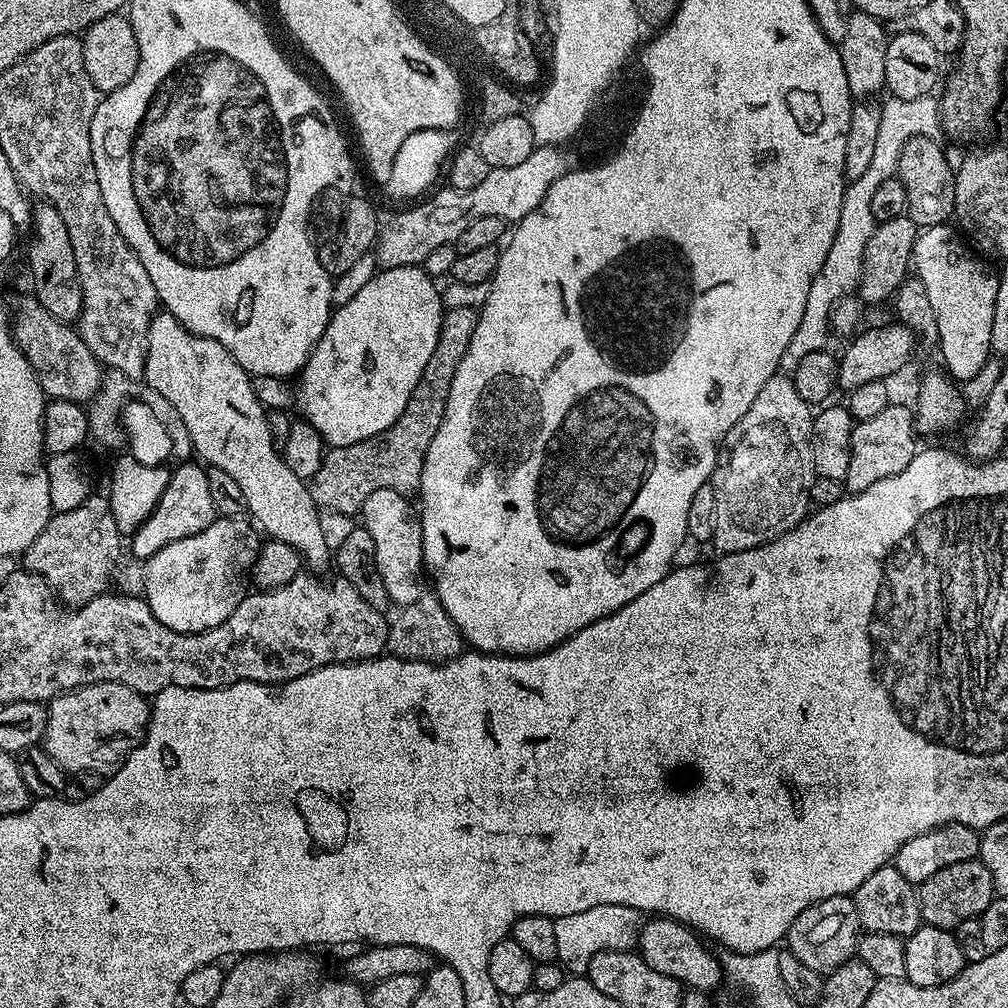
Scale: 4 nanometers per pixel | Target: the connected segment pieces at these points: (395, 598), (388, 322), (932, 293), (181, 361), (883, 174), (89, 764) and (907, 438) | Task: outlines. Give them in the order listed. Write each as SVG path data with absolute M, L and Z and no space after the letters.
M374 490L366 498L366 502L360 507L359 515L364 516L362 527L374 538L374 558L378 566L378 574L382 574L382 582L386 585L386 594L393 605L405 608L410 602L418 602L418 598L425 595L424 576L426 580L426 569L424 566L424 555L422 554L422 526L417 509L414 507L407 495L394 490Z
M415 264L386 268L377 271L373 279L367 282L366 286L358 294L355 294L354 298L350 299L350 302L346 302L345 305L337 307L333 311L331 318L328 319L328 325L322 334L322 338L312 347L308 360L298 373L298 379L295 381L295 383L297 382L296 388L294 384L294 404L297 404L304 411L303 419L310 426L314 426L314 430L318 430L319 436L321 436L328 448L354 446L354 442L374 438L386 431L390 426L394 426L394 422L398 422L398 418L406 410L410 398L416 393L418 378L422 378L422 370L426 370L426 362L430 362L430 354L434 354L434 346L438 346L438 334L442 330L446 309L441 289L438 284L436 288L436 284L437 281L429 276L423 267Z
M947 223L917 231L911 267L915 279L926 286L926 294L930 297L938 326L938 349L944 359L943 371L953 380L963 382L973 380L978 370L989 363L1000 278L997 269L979 260L984 258L977 255L966 243L965 237L952 227L951 223Z
M160 310L153 316L148 331L146 346L146 362L144 363L144 383L150 385L162 398L170 401L170 406L178 410L182 422L186 422L186 430L192 439L195 455L205 465L226 470L238 487L242 489L242 498L246 498L247 515L251 517L265 533L265 537L286 542L294 550L298 550L301 561L308 564L313 573L323 573L323 568L329 567L334 552L326 546L322 534L320 517L321 509L316 507L312 497L312 489L305 481L298 478L294 468L286 466L281 449L272 440L266 411L256 392L252 389L253 377L244 371L244 367L218 342L205 336L194 334L189 328L184 328L178 318Z
M935 95L903 100L897 96L888 98L880 104L882 127L878 130L878 146L874 149L874 159L862 173L862 178L851 181L845 187L842 198L842 214L838 217L838 234L834 234L834 242L830 246L830 254L826 254L826 262L822 262L822 270L818 270L818 278L810 286L810 295L806 297L806 311L802 313L802 322L798 322L798 330L794 330L794 338L790 338L790 346L786 346L786 354L780 359L780 372L790 374L806 358L806 354L825 351L829 347L830 321L832 312L841 300L851 297L860 287L860 277L864 275L864 255L866 242L870 242L870 234L874 234L877 222L870 214L870 198L880 183L886 178L896 175L898 158L902 154L902 146L912 136L941 135L940 105Z
M118 682L88 684L85 688L75 688L73 692L61 692L47 705L48 721L44 731L42 747L65 773L98 772L107 773L124 763L132 750L140 745L148 732L150 704L139 692L130 690Z
M889 403L886 410L880 411L874 418L853 423L852 437L850 438L850 467L846 469L846 478L842 481L843 487L849 493L865 492L874 482L882 482L882 478L890 478L916 457L918 433L916 421L911 407L904 404Z

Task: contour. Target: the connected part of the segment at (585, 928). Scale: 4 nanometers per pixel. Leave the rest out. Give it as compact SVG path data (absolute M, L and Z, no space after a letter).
M621 904L590 907L581 913L562 915L555 919L557 961L572 974L587 973L590 959L595 954L610 951L629 951L639 939L642 914Z

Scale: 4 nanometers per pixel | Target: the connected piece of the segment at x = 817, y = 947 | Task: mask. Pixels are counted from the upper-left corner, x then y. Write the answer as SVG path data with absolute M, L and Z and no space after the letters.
M835 896L802 910L802 914L794 918L786 937L786 948L794 954L794 958L810 966L810 970L827 974L856 956L857 939L855 899L852 896Z

